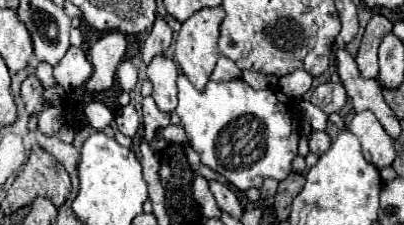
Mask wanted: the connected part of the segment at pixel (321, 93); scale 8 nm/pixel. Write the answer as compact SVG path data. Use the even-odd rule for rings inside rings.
M323 83L323 85L319 85L319 87L315 87L313 89L313 93L311 93L311 103L315 105L315 107L319 107L323 113L337 113L337 111L341 111L341 107L345 105L345 89L343 89L343 85L341 83Z

